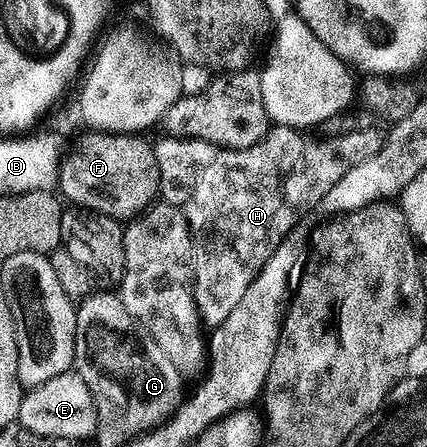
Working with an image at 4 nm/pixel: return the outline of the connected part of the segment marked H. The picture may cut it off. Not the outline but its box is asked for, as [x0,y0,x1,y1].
[154,125,384,318]

